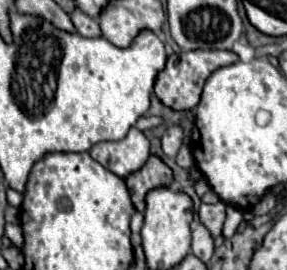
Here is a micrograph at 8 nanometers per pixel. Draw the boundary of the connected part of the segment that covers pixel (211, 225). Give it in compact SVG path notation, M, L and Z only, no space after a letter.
M215 203L215 205L201 205L199 207L199 219L201 223L207 227L207 231L213 235L213 237L219 237L221 235L221 229L223 229L223 223L225 223L225 203Z

